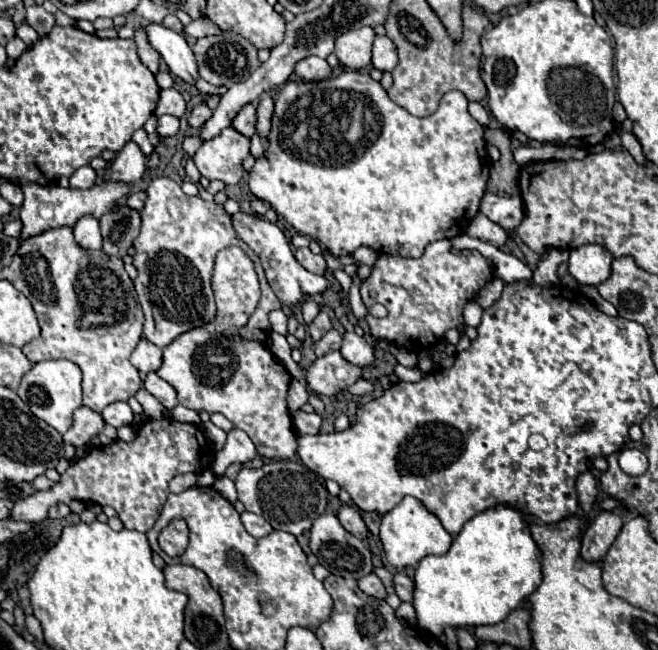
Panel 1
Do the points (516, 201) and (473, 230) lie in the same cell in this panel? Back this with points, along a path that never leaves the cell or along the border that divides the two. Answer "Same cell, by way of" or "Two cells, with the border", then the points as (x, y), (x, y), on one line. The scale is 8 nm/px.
Two cells, with the border (479, 211), (482, 214), (485, 214), (490, 220), (493, 220), (496, 224), (498, 224), (498, 226), (501, 226), (507, 232), (507, 235), (509, 237)

